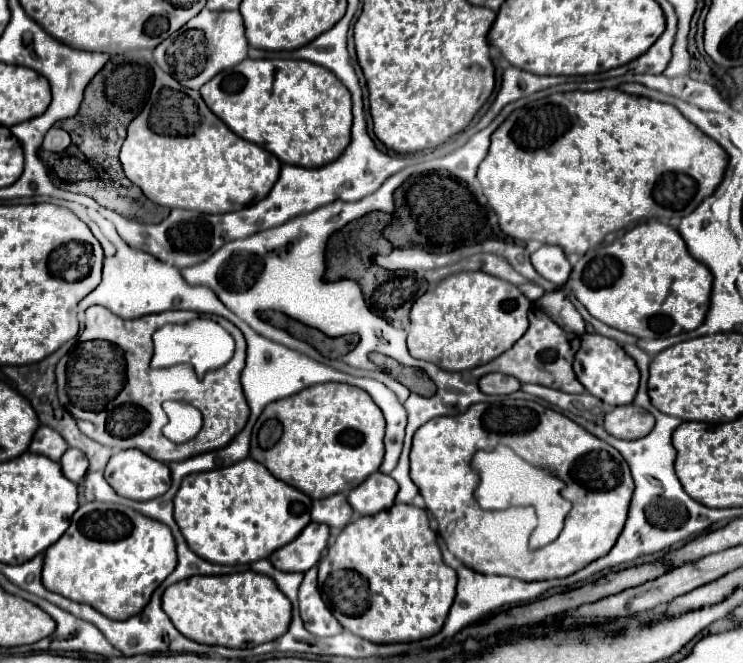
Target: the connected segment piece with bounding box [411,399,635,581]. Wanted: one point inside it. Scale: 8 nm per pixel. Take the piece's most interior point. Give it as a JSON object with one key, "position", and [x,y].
{"position":[598,482]}

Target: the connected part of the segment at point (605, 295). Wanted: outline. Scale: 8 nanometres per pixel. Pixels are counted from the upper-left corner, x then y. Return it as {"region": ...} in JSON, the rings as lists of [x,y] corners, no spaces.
{"region":[[[659,221],[633,227],[607,247],[589,249],[573,267],[567,289],[603,323],[635,337],[667,337],[697,329],[707,311],[713,275],[695,261],[681,235]]]}

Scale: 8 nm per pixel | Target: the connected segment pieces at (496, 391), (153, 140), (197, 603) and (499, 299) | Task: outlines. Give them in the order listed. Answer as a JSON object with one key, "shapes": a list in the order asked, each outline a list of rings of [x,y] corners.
{"shapes":[[[[487,373],[479,379],[479,389],[487,395],[507,395],[519,391],[521,383],[515,377],[503,373]]],[[[155,71],[149,101],[129,123],[119,159],[127,179],[141,187],[147,199],[199,213],[229,213],[255,205],[267,197],[281,171],[275,155],[235,135],[213,115],[199,91],[181,87],[163,71]]],[[[255,571],[233,575],[189,577],[165,589],[163,609],[185,637],[223,647],[243,647],[245,643],[261,645],[273,641],[289,629],[291,603],[281,595],[273,579]]],[[[481,271],[449,275],[413,303],[407,337],[409,353],[445,371],[465,371],[485,365],[521,339],[527,331],[529,307],[531,301],[515,285],[499,277]]]]}

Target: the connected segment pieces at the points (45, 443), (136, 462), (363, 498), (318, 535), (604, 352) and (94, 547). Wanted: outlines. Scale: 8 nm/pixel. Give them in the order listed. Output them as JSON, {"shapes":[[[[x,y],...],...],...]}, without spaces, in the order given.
{"shapes":[[[[41,425],[37,429],[37,433],[33,435],[29,451],[45,455],[45,457],[49,457],[53,461],[59,461],[63,457],[63,453],[67,451],[67,447],[69,445],[65,443],[65,439],[61,439],[61,435],[57,431],[53,431],[53,427]]],[[[139,449],[115,453],[105,467],[105,479],[117,495],[135,501],[161,497],[171,487],[169,467]]],[[[375,471],[349,493],[349,503],[357,515],[373,515],[395,503],[399,485],[385,473]]],[[[309,523],[305,531],[285,547],[277,549],[269,561],[281,571],[309,571],[313,565],[319,563],[321,551],[327,547],[329,541],[329,527],[321,523]]],[[[597,333],[583,335],[581,349],[575,355],[573,369],[577,379],[583,383],[583,387],[607,405],[629,405],[639,389],[639,369],[635,361],[623,351],[623,347],[617,341]]],[[[93,501],[83,503],[75,511],[65,535],[45,551],[43,585],[53,593],[69,597],[71,601],[93,605],[99,613],[103,613],[109,619],[123,621],[143,611],[143,607],[151,599],[151,593],[173,573],[175,565],[175,539],[169,527],[165,527],[165,523],[153,521],[125,505]]]]}

